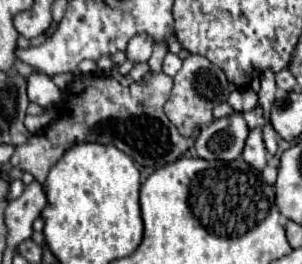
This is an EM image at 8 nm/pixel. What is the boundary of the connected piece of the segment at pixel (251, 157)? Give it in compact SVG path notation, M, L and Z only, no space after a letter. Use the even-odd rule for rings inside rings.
M251 130L249 132L249 138L245 142L245 148L243 148L243 158L249 166L257 168L257 170L263 170L265 164L267 164L267 150L265 150L265 144L263 144L263 136L259 130Z

